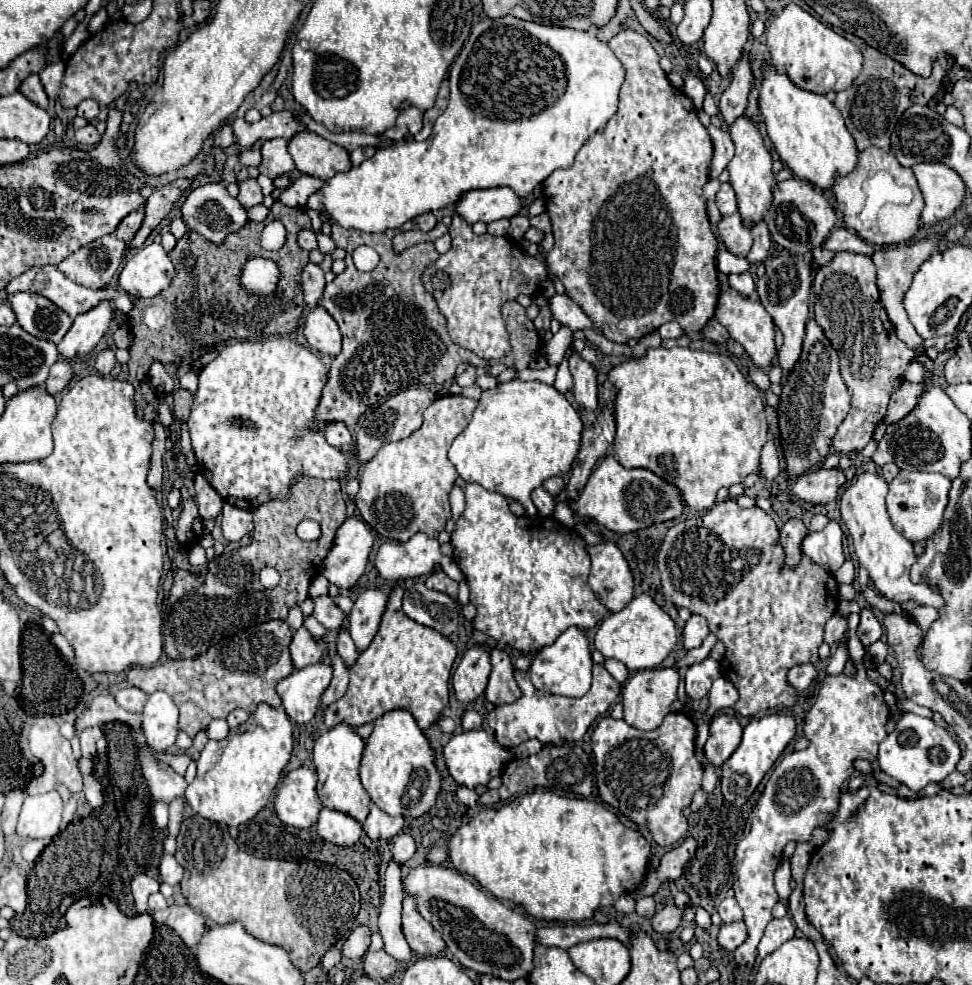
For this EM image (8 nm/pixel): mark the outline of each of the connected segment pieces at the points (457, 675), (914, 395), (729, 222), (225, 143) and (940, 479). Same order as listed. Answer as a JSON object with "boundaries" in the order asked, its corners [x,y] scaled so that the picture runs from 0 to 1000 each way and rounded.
{"boundaries":[[[[496,656],[481,658],[465,686],[465,696],[473,713],[486,713],[498,705],[504,686],[504,664]]],[[[936,390],[934,394],[924,394],[914,408],[914,418],[909,428],[912,430],[920,430],[926,424],[930,424],[942,410],[944,410],[944,402],[949,400],[951,390]]],[[[759,215],[741,223],[739,238],[745,244],[745,248],[749,250],[749,254],[759,260],[767,260],[774,252],[774,236],[770,229],[765,229]]],[[[230,126],[230,128],[222,134],[222,138],[220,138],[220,148],[222,148],[222,150],[235,150],[239,144],[241,144],[239,128],[237,128],[237,126]]],[[[926,477],[926,481],[916,489],[912,504],[912,514],[920,536],[936,550],[951,550],[957,546],[969,530],[971,516],[975,512],[977,487],[969,481],[955,481],[944,477]]]]}

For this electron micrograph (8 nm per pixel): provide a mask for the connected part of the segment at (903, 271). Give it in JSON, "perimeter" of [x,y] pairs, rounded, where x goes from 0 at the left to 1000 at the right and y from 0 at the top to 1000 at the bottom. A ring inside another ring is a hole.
{"perimeter":[[[953,240],[949,244],[942,244],[938,248],[932,248],[932,250],[920,250],[920,252],[903,252],[899,258],[897,258],[897,264],[901,268],[901,274],[903,274],[903,292],[905,292],[905,307],[916,323],[916,327],[920,329],[924,341],[938,353],[947,351],[949,349],[949,343],[942,339],[940,331],[936,329],[936,325],[932,323],[932,315],[928,311],[928,303],[932,298],[932,294],[936,292],[936,286],[940,282],[940,278],[947,274],[947,270],[965,254],[965,242],[963,240]]]}

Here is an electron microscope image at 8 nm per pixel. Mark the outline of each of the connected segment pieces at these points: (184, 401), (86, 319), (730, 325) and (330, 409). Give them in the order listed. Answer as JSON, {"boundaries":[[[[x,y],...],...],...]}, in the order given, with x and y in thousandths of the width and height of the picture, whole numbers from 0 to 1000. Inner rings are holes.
{"boundaries":[[[[183,396],[183,398],[179,400],[179,410],[177,410],[177,416],[179,416],[181,426],[185,426],[185,428],[193,426],[198,406],[200,406],[200,402],[198,402],[195,398],[191,398],[191,396]]],[[[111,307],[101,309],[99,313],[82,319],[74,333],[68,337],[68,343],[60,349],[60,357],[64,363],[74,365],[95,357],[95,353],[105,345],[107,337],[111,335],[115,325],[115,313]]],[[[753,292],[749,296],[745,296],[741,301],[741,311],[737,315],[737,323],[747,331],[749,339],[763,349],[763,353],[767,355],[767,359],[772,361],[774,370],[782,376],[788,376],[794,372],[796,361],[798,361],[798,349],[796,349],[796,327],[794,323],[788,319],[786,311],[782,307],[763,303],[759,296],[755,296]]],[[[340,221],[340,229],[342,229],[340,240],[346,246],[346,250],[356,254],[356,262],[354,262],[356,274],[352,278],[348,278],[340,288],[335,288],[333,298],[329,303],[329,311],[335,313],[335,317],[346,325],[346,329],[352,337],[352,357],[344,363],[344,368],[340,372],[337,388],[335,388],[329,408],[325,412],[325,422],[323,422],[323,432],[321,432],[323,439],[327,439],[325,435],[333,432],[335,428],[354,428],[356,432],[364,432],[368,428],[368,424],[391,404],[395,404],[403,398],[416,396],[424,390],[438,392],[438,390],[442,390],[442,380],[444,380],[447,390],[457,390],[459,386],[467,384],[469,372],[477,365],[486,368],[488,372],[498,370],[498,365],[494,365],[490,359],[469,351],[461,343],[461,337],[457,335],[457,321],[451,317],[451,311],[449,311],[449,305],[444,303],[444,298],[440,298],[432,286],[434,274],[453,260],[444,246],[434,246],[424,252],[418,252],[416,256],[405,256],[403,242],[409,238],[409,234],[377,238],[370,234],[352,231],[342,221]],[[370,248],[383,250],[391,258],[391,268],[383,276],[368,276],[362,268],[362,254]]]]}

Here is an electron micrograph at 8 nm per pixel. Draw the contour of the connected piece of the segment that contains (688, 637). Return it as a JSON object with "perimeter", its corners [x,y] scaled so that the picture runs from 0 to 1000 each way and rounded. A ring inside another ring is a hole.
{"perimeter":[[[712,623],[710,629],[706,631],[704,636],[704,642],[702,642],[702,652],[704,652],[704,658],[706,660],[712,660],[712,658],[718,658],[722,654],[722,650],[730,644],[728,640],[728,634],[722,625],[716,625]]]}

